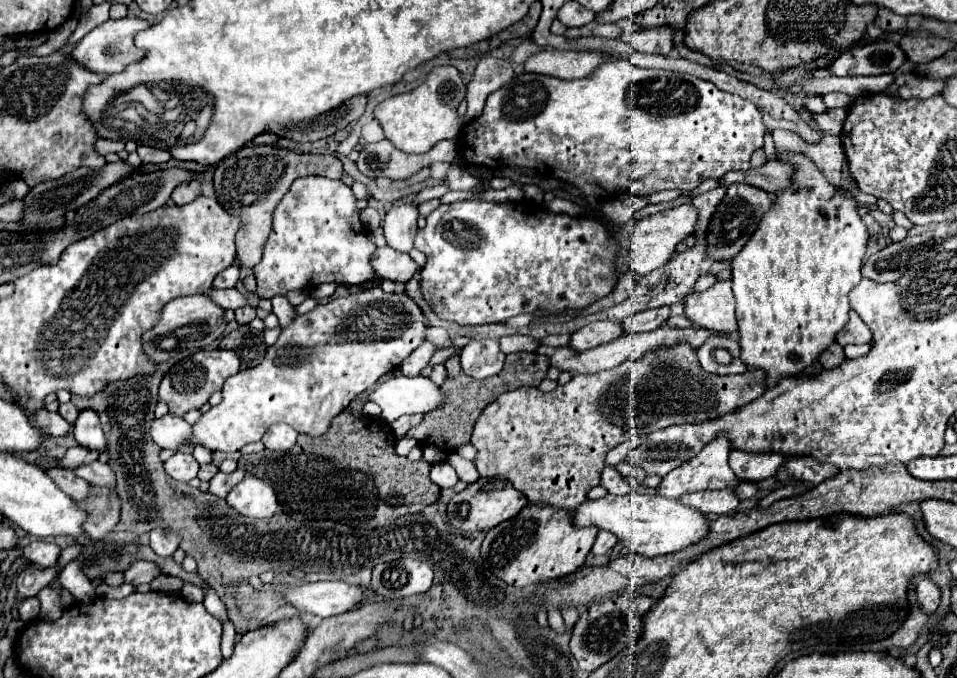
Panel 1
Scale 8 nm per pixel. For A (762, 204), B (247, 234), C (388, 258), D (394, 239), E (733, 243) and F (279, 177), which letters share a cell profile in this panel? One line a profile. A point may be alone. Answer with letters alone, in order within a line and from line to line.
A E
B F
C
D

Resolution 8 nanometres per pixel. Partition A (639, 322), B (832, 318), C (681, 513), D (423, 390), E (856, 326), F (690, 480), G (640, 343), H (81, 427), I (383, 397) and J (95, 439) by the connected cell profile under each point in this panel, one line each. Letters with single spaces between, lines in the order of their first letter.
A
B
C
D I
E
F
G
H J

